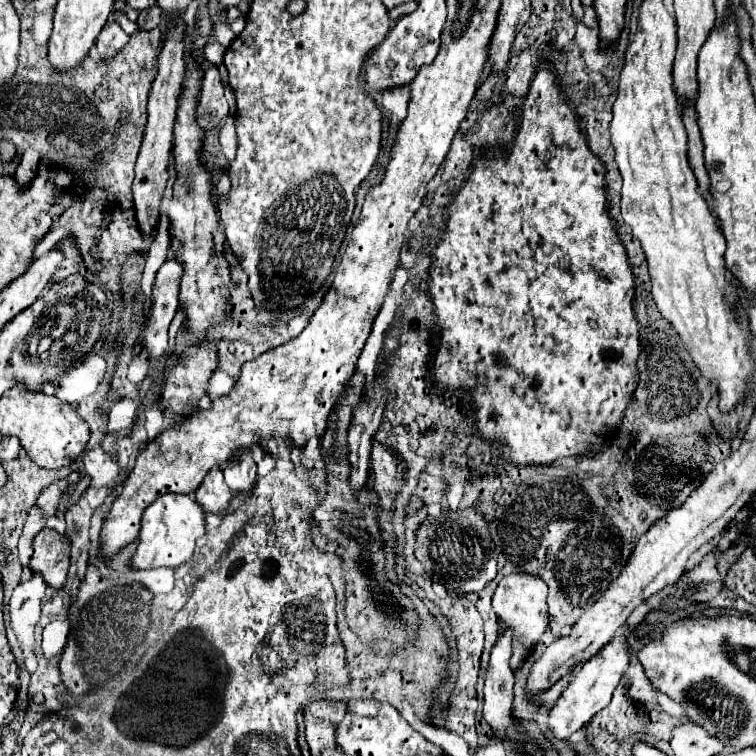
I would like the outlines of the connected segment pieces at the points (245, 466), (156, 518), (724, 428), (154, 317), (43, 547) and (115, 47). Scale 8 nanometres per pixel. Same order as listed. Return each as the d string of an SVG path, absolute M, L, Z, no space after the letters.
M250 453L238 455L236 463L230 463L224 469L224 477L228 487L234 493L248 493L256 483L256 463Z
M166 493L156 503L152 503L142 515L142 529L138 551L132 557L132 567L136 569L156 569L156 567L178 567L186 563L194 551L198 537L206 533L206 511L204 507L190 495Z
M716 395L712 397L712 401L710 401L710 405L708 405L708 415L710 415L710 419L719 436L729 438L737 432L739 423L738 415L736 413L732 413L732 415L720 413Z
M176 259L166 261L158 273L156 273L156 287L152 293L152 309L146 319L146 327L142 331L142 343L148 347L150 359L158 359L166 349L168 349L168 325L174 319L178 311L178 285L180 285L180 275L182 275L182 265Z
M44 527L34 537L34 555L30 559L30 569L40 573L48 585L54 589L64 587L70 563L70 539L54 529Z
M110 19L98 35L96 51L100 53L100 59L112 59L126 43L128 43L128 35L122 31L122 27L116 21Z

